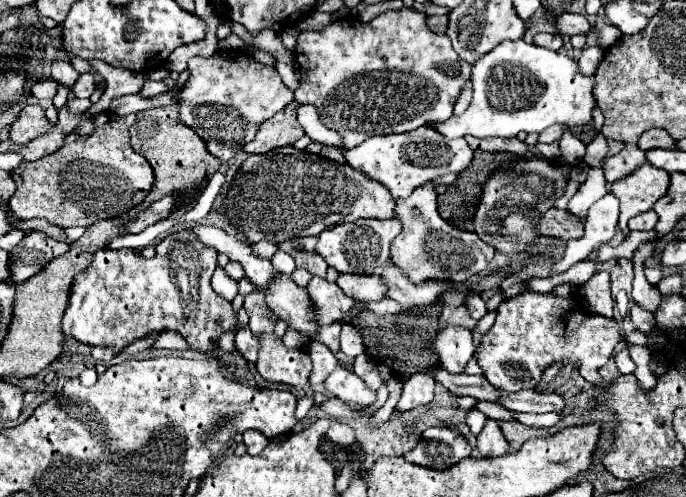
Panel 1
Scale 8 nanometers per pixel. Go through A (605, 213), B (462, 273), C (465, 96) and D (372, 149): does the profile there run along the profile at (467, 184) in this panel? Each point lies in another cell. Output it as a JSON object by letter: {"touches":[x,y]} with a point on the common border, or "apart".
{"A":"apart","B":{"touches":[447,221]},"C":"apart","D":{"touches":[469,164]}}

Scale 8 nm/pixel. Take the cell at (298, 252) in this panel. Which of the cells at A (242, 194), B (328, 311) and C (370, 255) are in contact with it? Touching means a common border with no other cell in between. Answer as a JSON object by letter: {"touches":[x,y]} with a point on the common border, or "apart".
{"A":{"touches":[297,237]},"B":{"touches":[319,276]},"C":{"touches":[319,254]}}

